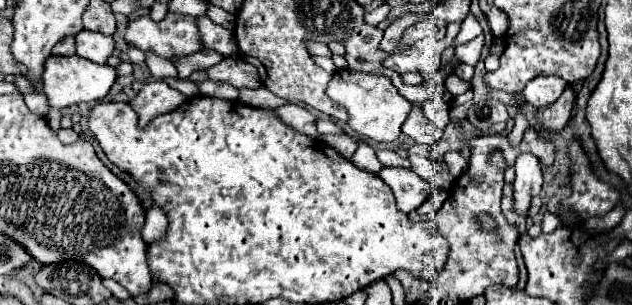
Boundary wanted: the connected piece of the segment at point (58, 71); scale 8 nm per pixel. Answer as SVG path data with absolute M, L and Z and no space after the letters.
M77 54L75 56L49 56L43 66L41 78L43 78L43 92L49 98L49 106L51 106L47 122L53 130L59 130L63 108L71 104L79 104L79 102L97 102L105 98L111 84L115 82L115 68L93 64L91 60L85 60Z

